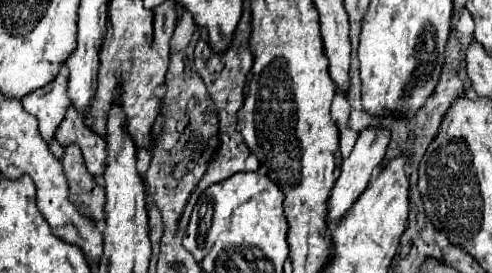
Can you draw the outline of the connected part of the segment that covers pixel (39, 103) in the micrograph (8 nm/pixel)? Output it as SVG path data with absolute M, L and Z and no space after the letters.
M60 66L60 72L52 82L22 98L24 108L38 118L38 130L46 142L54 138L54 130L62 122L66 106L70 106L66 94L66 82L68 82L68 70L66 66Z

